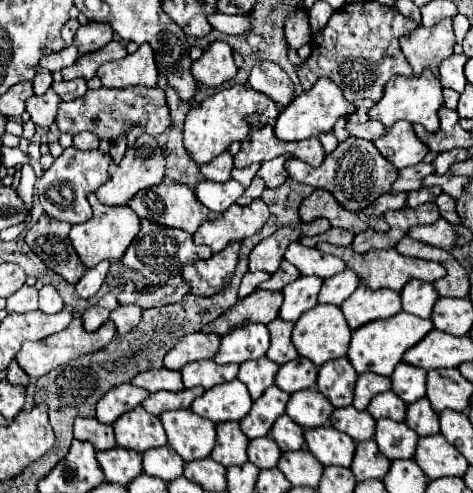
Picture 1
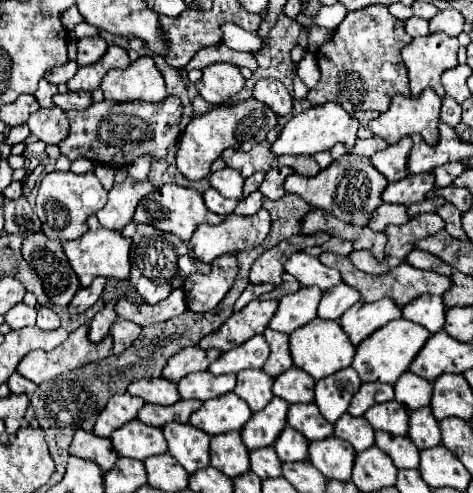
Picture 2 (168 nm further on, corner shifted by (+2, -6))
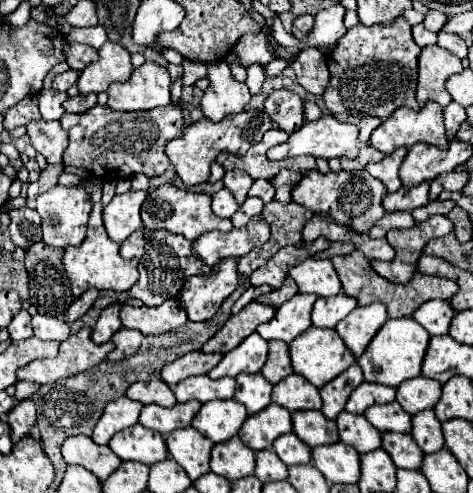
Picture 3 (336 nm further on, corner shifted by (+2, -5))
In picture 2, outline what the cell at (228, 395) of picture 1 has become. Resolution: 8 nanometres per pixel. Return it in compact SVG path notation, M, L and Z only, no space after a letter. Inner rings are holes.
M228 393L206 401L196 413L192 413L190 425L206 431L208 435L220 435L228 431L240 431L250 415L250 407L238 399L236 393Z

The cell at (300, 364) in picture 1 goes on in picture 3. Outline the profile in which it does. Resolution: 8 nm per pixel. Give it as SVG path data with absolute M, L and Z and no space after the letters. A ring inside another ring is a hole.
M290 374L288 378L280 380L272 390L272 402L294 410L320 410L322 400L318 394L318 388L306 382L300 374Z

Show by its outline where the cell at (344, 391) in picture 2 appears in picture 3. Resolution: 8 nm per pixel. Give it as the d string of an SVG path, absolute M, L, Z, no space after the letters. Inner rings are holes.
M352 364L348 370L344 370L342 374L338 374L334 380L330 380L328 384L324 384L320 388L320 396L322 396L322 414L328 420L334 420L346 406L352 390L362 384L362 370L358 364Z

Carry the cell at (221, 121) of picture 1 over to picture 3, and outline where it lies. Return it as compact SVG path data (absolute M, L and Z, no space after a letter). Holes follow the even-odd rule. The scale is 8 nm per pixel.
M244 110L240 114L230 114L228 118L224 118L220 122L212 122L212 120L204 118L204 120L198 120L194 124L186 126L184 134L180 138L170 140L166 144L166 154L168 154L170 162L174 164L176 174L182 178L182 182L186 186L194 186L194 184L202 184L210 178L210 164L216 160L216 156L222 150L242 156L248 152L248 148L252 144L260 142L264 132L270 128L272 128L272 120L262 110Z

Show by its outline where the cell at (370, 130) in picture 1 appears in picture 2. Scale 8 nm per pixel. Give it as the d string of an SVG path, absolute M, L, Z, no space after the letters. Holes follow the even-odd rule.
M376 137L356 139L356 145L350 149L350 153L356 153L360 157L372 157L376 151L386 149L386 147L388 147L388 143L384 143L384 139L376 139Z

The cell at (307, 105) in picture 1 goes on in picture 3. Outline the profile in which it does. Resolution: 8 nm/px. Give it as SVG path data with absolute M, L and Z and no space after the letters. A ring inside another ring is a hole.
M324 114L314 122L304 122L302 128L298 128L296 132L292 132L288 136L288 142L268 150L268 158L272 158L272 160L284 160L284 158L292 158L292 156L314 156L314 158L326 158L326 160L330 160L334 156L356 158L358 156L358 130L354 124L340 122L334 116Z

